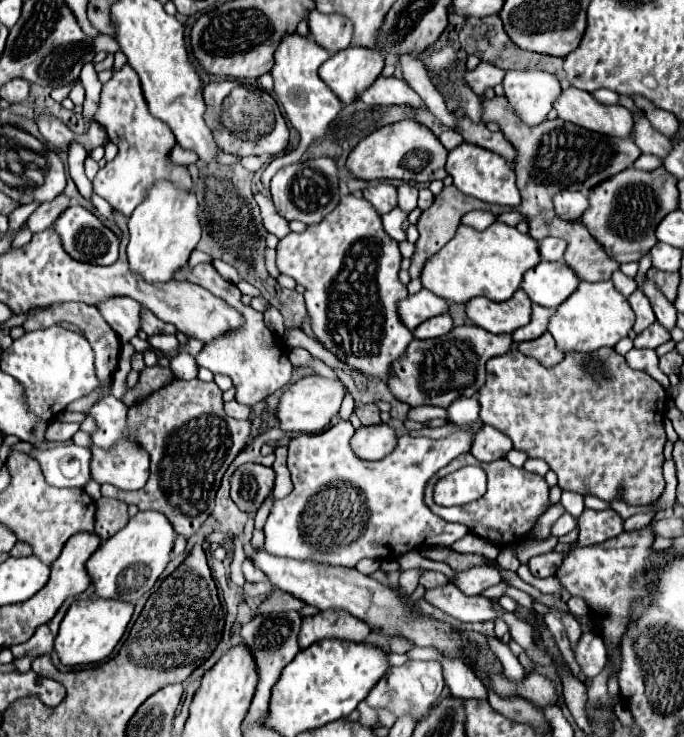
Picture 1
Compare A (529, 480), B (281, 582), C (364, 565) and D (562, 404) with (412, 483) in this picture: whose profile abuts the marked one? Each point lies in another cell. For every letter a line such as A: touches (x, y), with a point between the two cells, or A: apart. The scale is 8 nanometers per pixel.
A: touches (430, 508)
B: touches (305, 559)
C: touches (367, 557)
D: touches (479, 407)

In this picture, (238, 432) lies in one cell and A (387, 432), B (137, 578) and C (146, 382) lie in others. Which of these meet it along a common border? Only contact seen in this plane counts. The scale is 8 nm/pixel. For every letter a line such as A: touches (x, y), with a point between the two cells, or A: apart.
A: apart
B: touches (163, 514)
C: touches (150, 392)

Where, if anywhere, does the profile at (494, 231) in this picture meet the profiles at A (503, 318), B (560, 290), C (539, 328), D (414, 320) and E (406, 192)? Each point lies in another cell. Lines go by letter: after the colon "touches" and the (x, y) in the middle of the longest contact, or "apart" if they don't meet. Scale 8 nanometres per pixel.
A: touches (492, 300)
B: touches (528, 270)
C: apart
D: touches (436, 294)
E: apart

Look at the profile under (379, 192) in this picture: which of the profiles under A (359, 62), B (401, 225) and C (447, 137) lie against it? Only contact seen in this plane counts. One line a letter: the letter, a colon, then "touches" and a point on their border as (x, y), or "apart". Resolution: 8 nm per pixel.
A: apart
B: touches (389, 211)
C: apart

